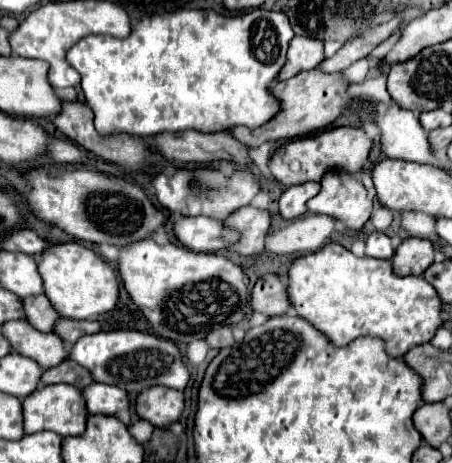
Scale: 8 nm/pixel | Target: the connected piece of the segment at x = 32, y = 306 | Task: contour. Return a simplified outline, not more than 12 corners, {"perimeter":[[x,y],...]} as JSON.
{"perimeter":[[44,294],[24,298],[26,320],[54,332],[62,318]]}

